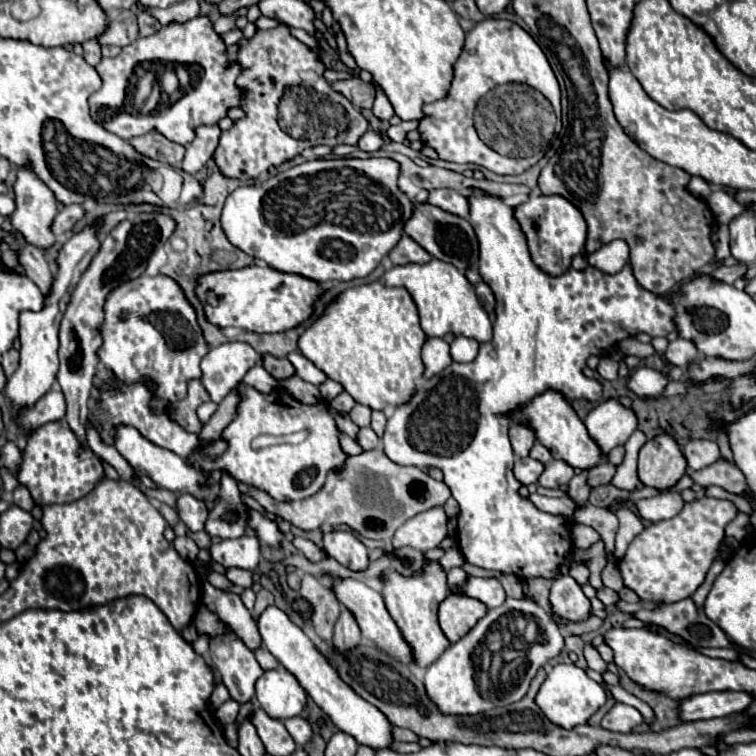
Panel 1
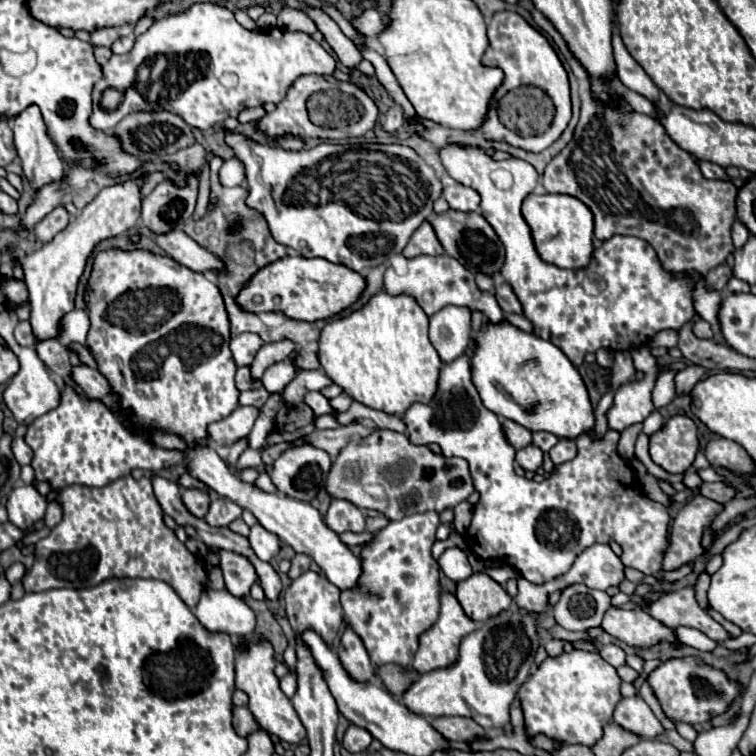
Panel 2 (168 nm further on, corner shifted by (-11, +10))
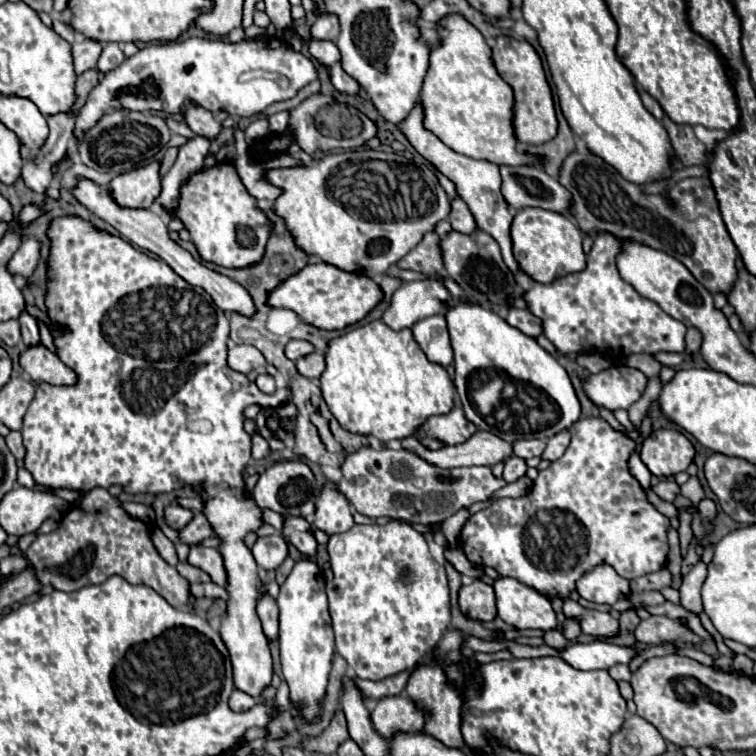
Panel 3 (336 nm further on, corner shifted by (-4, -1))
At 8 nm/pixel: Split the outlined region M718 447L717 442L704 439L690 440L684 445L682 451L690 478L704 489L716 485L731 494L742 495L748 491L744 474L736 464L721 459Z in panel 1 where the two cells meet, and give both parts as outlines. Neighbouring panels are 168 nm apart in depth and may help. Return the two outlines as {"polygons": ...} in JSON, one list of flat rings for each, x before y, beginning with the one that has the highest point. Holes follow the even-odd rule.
{"polygons":[[[690,440,682,448,683,456,686,457,688,470,696,471,716,463,716,461,721,459,718,447,717,442,712,440]],[[719,459,707,468,688,470,688,473,693,482,704,489,707,486,716,485,736,495,742,495,744,491,748,491,744,474,740,472,736,464,727,463,724,459]]]}

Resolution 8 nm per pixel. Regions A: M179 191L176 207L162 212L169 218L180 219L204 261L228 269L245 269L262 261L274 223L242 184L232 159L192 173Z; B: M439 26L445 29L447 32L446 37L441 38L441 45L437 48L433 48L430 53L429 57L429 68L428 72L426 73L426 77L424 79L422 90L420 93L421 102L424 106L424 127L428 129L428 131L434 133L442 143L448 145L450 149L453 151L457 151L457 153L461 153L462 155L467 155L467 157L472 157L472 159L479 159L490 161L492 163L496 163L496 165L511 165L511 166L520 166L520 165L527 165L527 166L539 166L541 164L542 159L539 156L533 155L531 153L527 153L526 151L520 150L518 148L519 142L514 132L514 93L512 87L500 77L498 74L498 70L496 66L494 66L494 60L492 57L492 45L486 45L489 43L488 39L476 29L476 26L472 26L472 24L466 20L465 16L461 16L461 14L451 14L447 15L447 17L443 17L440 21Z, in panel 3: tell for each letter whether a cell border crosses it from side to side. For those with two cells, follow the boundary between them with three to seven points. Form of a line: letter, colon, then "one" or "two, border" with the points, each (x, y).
A: one
B: one

